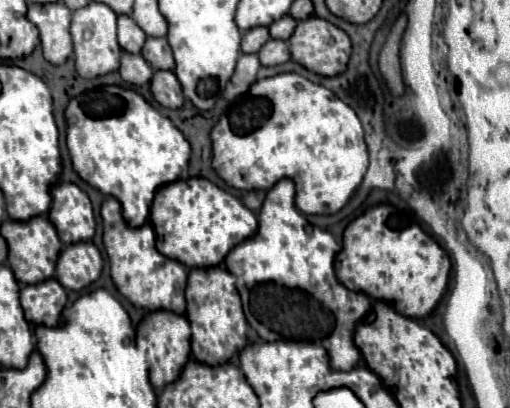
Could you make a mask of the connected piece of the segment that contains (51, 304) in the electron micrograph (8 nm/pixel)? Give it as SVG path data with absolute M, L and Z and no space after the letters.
M52 277L40 285L22 285L20 303L30 325L60 325L60 311L66 305L64 287Z

